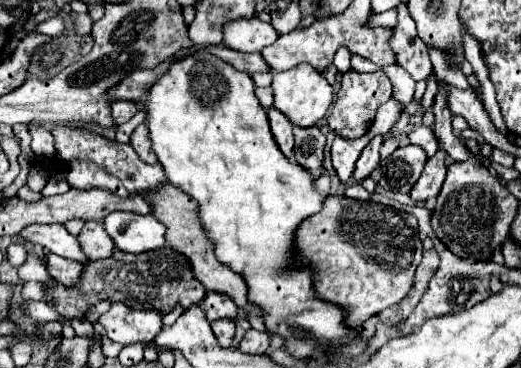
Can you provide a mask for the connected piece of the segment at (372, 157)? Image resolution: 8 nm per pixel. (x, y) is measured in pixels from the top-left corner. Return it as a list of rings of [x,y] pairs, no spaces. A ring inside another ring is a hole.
[[[375,136],[375,138],[365,146],[365,150],[361,152],[361,156],[359,156],[359,160],[357,160],[357,168],[355,168],[355,172],[353,172],[353,178],[355,178],[357,182],[361,182],[361,180],[365,180],[367,176],[371,176],[371,172],[379,166],[379,148],[381,148],[381,142],[383,142],[383,138],[381,138],[381,136]]]

